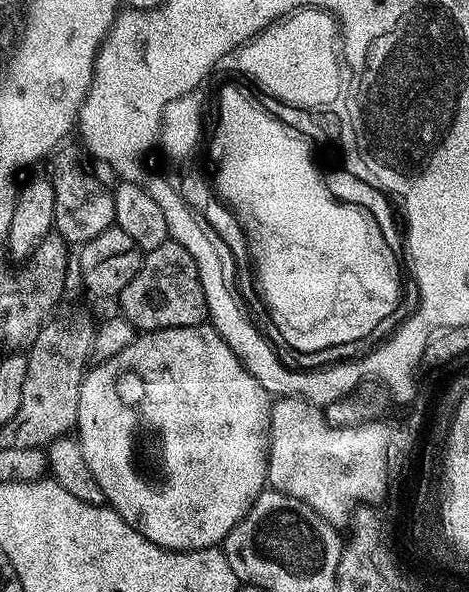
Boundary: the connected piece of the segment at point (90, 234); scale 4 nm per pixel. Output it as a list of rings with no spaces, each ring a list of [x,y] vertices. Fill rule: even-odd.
[[[58,146],[52,156],[54,159],[51,178],[55,189],[53,225],[56,234],[60,235],[66,244],[80,245],[99,237],[99,233],[114,226],[115,205],[112,190],[104,188],[93,176],[93,168],[87,162],[86,152],[80,146],[65,146]]]

